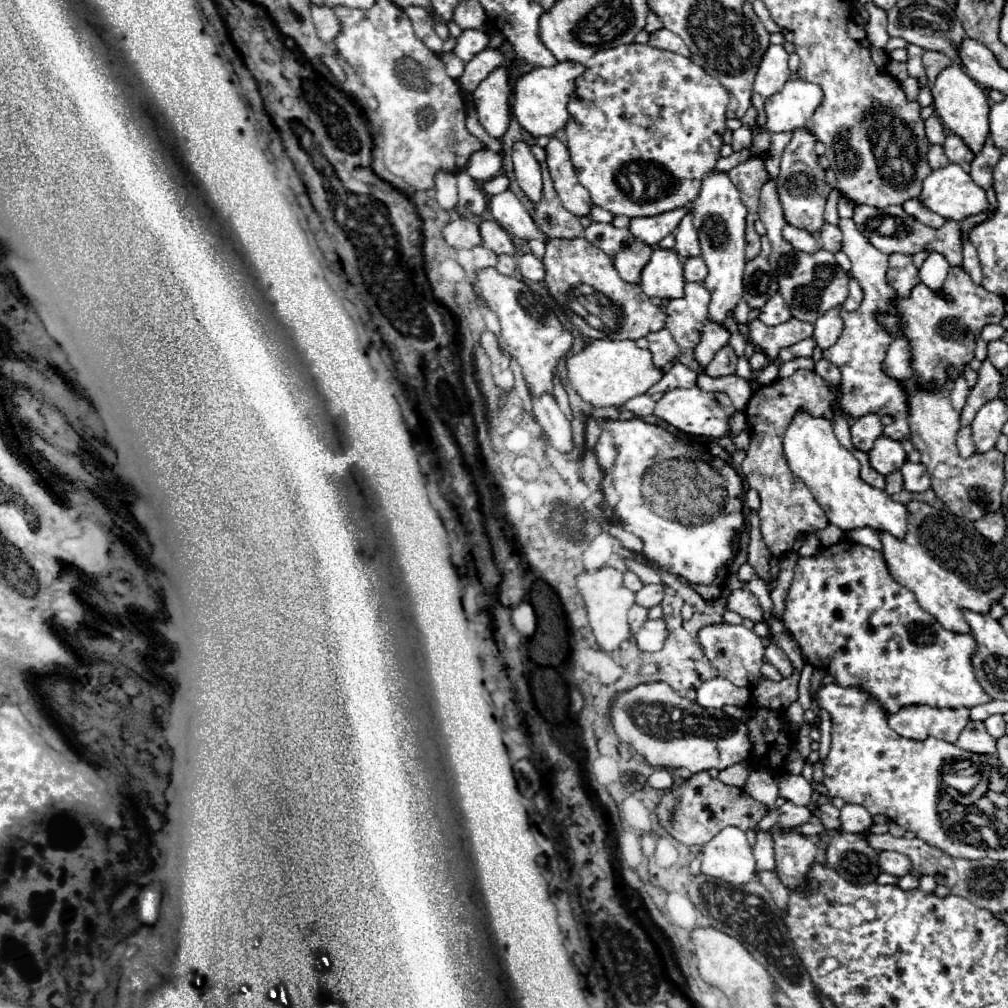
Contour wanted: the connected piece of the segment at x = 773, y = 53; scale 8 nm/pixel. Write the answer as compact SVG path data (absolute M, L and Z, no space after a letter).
M769 46L769 50L765 52L761 64L759 64L759 72L753 84L753 106L757 108L757 122L755 126L759 130L765 130L765 100L777 92L781 92L781 88L785 86L785 82L789 80L789 54L785 52L783 46Z

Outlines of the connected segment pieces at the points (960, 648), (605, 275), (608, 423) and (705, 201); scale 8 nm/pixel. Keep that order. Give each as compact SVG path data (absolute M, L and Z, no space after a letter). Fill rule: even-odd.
M839 542L823 548L817 556L799 558L787 592L783 622L811 666L829 672L839 686L861 686L865 692L877 696L891 714L917 704L933 708L975 708L993 700L977 682L973 670L971 660L977 650L973 636L953 634L941 628L917 604L915 594L891 576L883 554L863 544Z
M585 238L551 240L547 244L543 264L545 264L545 284L549 292L561 304L567 318L581 334L593 340L595 338L637 340L665 326L665 314L651 304L649 296L645 296L641 288L637 288L635 284L625 284L613 260L597 246L589 244ZM581 286L593 288L595 294L591 298L585 296L581 292Z
M639 418L599 420L599 424L603 432L595 452L605 472L601 482L605 504L613 508L625 530L643 540L643 554L649 562L683 576L689 584L711 586L719 570L733 562L737 554L735 538L745 528L741 476L727 462L705 456L709 454L705 448L701 448L699 456L699 448L681 442L663 426L653 426Z
M713 170L705 176L697 200L693 200L693 224L699 232L701 258L709 268L705 288L711 292L709 318L723 322L743 296L743 270L745 270L745 216L747 210L741 202L739 190L729 180L727 172Z

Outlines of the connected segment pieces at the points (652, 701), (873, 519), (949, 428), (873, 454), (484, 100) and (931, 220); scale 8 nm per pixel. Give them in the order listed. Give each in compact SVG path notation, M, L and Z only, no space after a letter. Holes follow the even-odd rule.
M665 682L657 684L639 684L637 688L617 694L615 702L611 706L611 720L617 736L631 744L651 766L663 766L663 768L685 768L689 772L701 772L701 770L725 770L741 762L749 762L755 754L755 746L749 738L749 728L741 720L725 714L717 708L701 708L699 704L693 704L673 688L669 688Z
M799 412L791 422L783 444L791 472L807 484L807 488L811 490L817 504L825 510L831 524L835 524L843 532L869 526L879 532L889 532L899 540L905 538L907 504L891 500L891 496L887 496L885 490L879 490L861 480L861 466L857 458L839 444L829 420L809 416L807 412Z
M881 314L879 320L883 326L895 336L887 358L885 358L885 372L891 378L897 378L905 384L909 392L909 426L911 426L911 442L921 452L921 462L927 466L931 474L931 488L935 496L953 512L969 522L981 520L985 514L995 514L1001 510L1001 488L1005 484L1003 478L1003 460L1005 454L999 450L989 450L985 454L973 454L971 458L961 458L957 450L957 432L961 428L959 414L953 410L949 400L949 390L953 384L943 386L941 390L921 390L913 380L913 372L909 368L909 346L907 340L897 332L897 316ZM935 472L945 472L945 478L937 478Z
M879 436L877 444L869 452L869 460L879 474L887 476L887 474L893 474L895 470L899 470L907 462L907 454L905 454L901 442L891 440L887 436Z
M503 64L493 70L473 92L475 110L481 126L495 138L501 138L511 122L511 64Z
M917 198L907 200L907 202L903 204L903 210L909 212L913 218L921 220L923 224L929 224L929 226L935 226L935 228L939 228L939 226L945 222L943 216L937 216L935 212L931 212L931 210L929 210L921 200L917 200Z

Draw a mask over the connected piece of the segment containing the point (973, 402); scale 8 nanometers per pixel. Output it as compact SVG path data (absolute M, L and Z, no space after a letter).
M985 360L981 370L979 370L979 382L967 396L967 404L965 404L963 414L961 414L961 424L971 426L971 422L975 420L975 414L979 412L979 408L985 402L997 398L1001 394L1001 388L1003 388L1001 372L989 360Z

